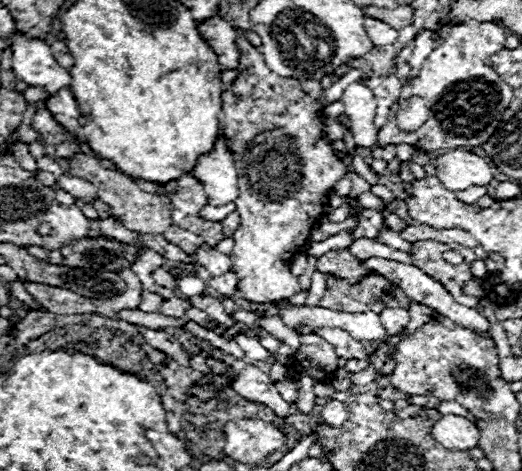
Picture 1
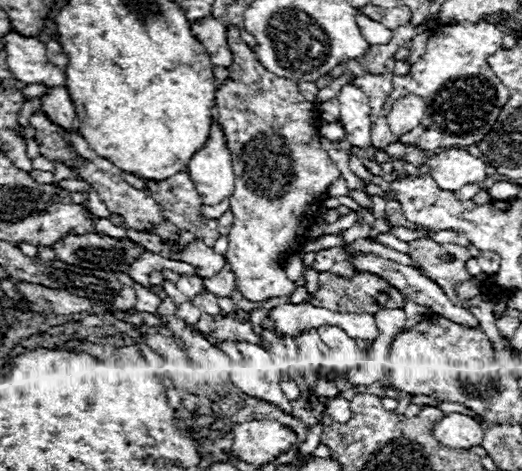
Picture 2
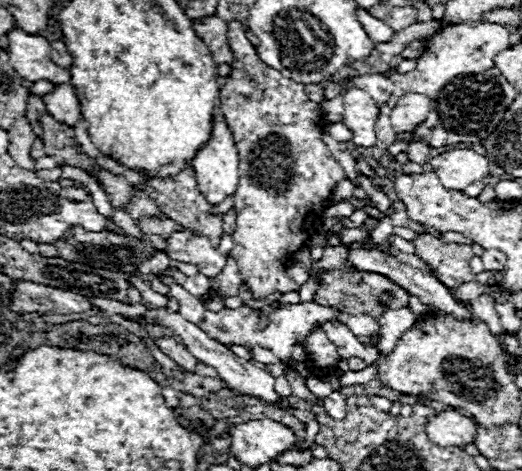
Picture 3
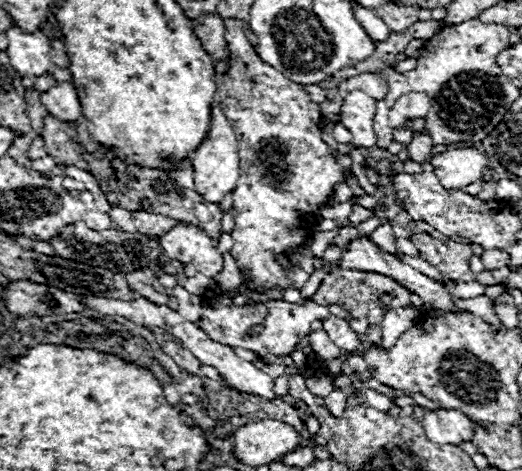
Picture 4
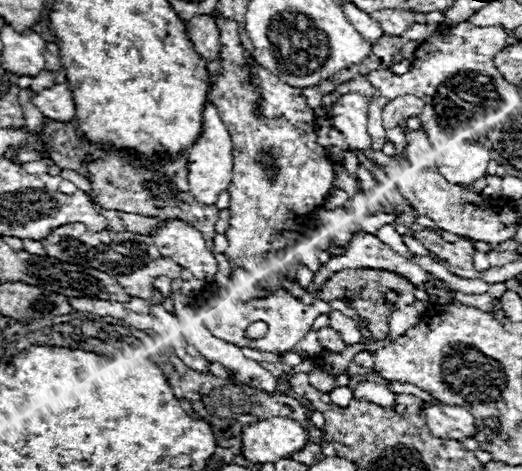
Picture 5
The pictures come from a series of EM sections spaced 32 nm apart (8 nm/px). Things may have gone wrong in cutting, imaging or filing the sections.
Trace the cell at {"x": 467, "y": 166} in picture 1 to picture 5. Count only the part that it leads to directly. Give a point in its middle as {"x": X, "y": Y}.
{"x": 465, "y": 164}

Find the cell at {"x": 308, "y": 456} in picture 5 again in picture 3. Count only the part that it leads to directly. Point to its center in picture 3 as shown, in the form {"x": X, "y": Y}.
{"x": 296, "y": 458}

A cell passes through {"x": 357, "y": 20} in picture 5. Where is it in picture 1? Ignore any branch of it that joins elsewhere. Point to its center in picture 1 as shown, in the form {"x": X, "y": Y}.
{"x": 381, "y": 34}

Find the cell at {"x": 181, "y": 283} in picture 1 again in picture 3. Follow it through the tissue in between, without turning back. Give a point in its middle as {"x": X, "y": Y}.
{"x": 198, "y": 286}

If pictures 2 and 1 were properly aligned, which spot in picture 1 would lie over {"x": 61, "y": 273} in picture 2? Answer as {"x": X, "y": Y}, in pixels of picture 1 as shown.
{"x": 66, "y": 273}

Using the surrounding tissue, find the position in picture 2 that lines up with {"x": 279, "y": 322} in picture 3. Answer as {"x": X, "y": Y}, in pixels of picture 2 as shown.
{"x": 274, "y": 322}

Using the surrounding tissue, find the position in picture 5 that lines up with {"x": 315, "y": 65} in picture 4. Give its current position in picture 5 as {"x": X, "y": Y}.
{"x": 310, "y": 68}

